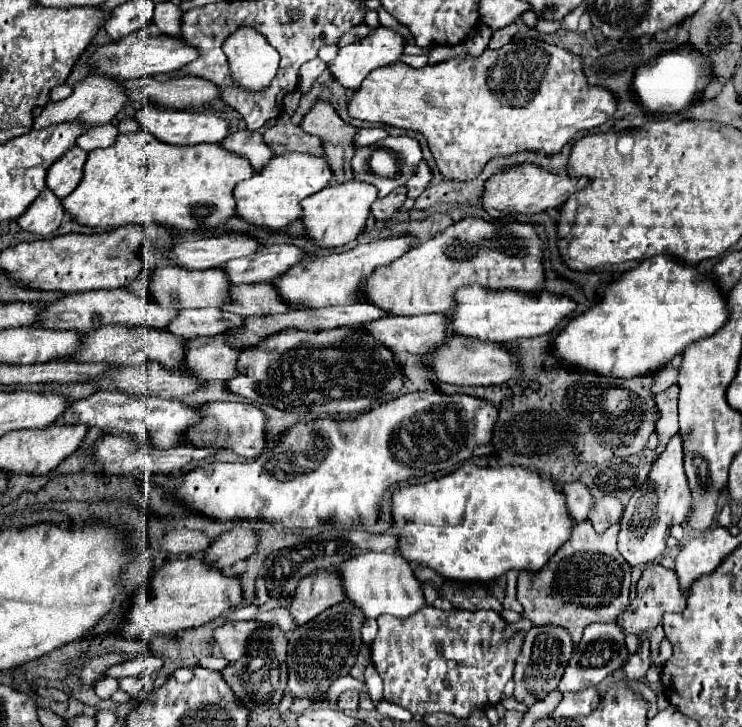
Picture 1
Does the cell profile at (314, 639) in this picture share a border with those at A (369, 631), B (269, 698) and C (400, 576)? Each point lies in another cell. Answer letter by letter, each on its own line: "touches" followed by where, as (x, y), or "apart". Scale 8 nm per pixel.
A: touches (360, 633)
B: touches (286, 664)
C: touches (355, 609)

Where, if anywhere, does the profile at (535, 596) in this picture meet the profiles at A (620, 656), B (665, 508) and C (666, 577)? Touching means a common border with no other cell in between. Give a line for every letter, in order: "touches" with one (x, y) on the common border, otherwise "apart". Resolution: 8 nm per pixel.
A: touches (592, 623)
B: touches (618, 549)
C: touches (622, 611)

